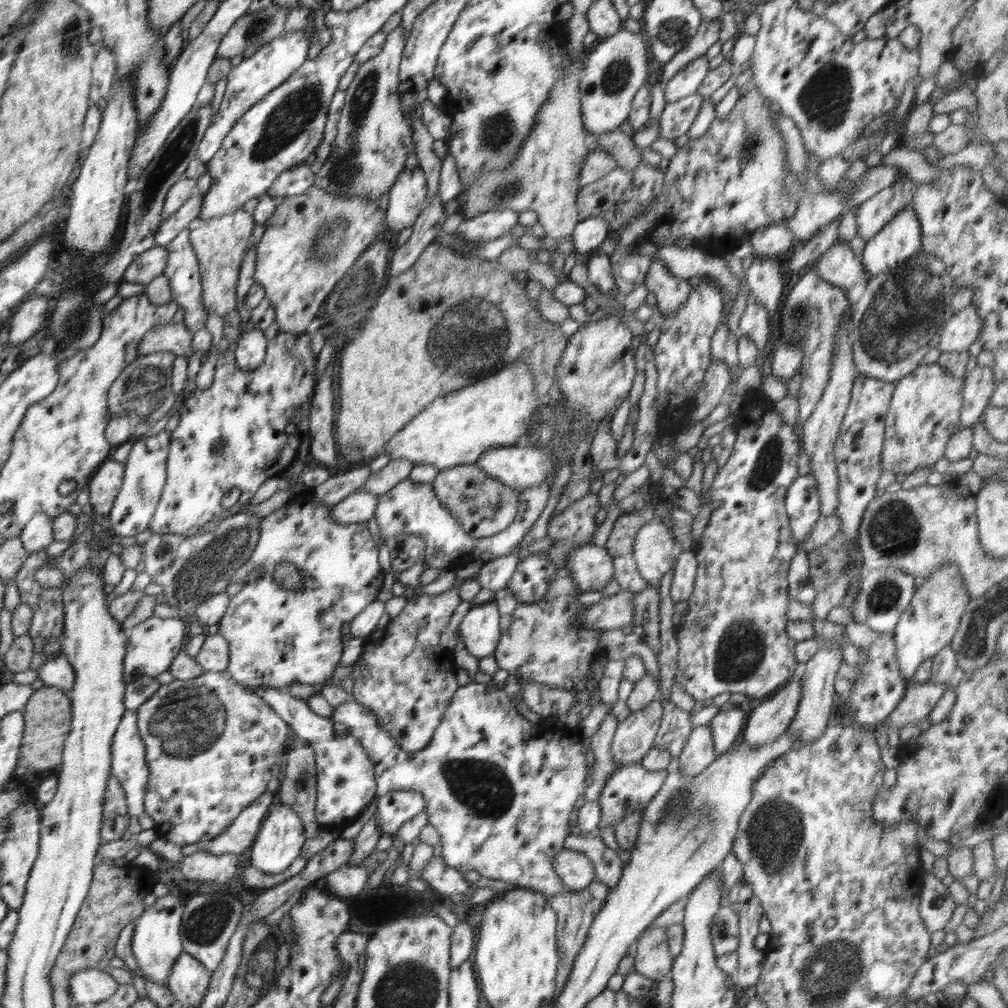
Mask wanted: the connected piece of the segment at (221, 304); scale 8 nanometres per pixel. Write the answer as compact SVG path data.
M242 209L213 219L196 219L188 226L189 241L196 252L201 274L201 307L209 317L223 320L223 336L232 341L242 334L236 291L241 264L251 242L254 226L253 214Z

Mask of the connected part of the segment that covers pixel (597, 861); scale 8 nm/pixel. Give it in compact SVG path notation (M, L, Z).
M579 831L571 832L564 841L564 848L568 850L575 850L576 852L580 851L582 854L585 854L594 865L596 879L600 882L609 886L609 894L611 890L618 884L620 880L624 862L618 856L618 852L613 851L610 847L606 846L598 835L598 832L588 832L581 833Z

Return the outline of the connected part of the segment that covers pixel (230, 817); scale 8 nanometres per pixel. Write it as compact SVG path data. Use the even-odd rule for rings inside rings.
M227 670L206 671L196 679L175 679L168 685L161 685L157 692L151 694L150 698L147 698L146 702L137 708L137 729L142 740L145 741L145 759L149 768L145 812L156 823L153 830L158 834L158 838L164 838L164 840L174 842L174 844L182 847L195 842L203 845L206 841L214 839L218 834L222 834L222 832L230 827L238 814L266 791L268 781L273 777L271 766L276 762L283 763L288 751L289 742L292 739L289 724L286 724L286 721L282 720L263 698L248 690L248 688L238 685Z

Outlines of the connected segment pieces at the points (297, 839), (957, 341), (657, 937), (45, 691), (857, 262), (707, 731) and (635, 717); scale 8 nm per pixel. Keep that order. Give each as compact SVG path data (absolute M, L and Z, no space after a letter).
M276 801L250 847L250 866L270 875L287 870L290 864L301 856L301 848L308 839L302 824L300 817L291 806Z
M971 304L949 318L939 342L936 344L941 353L962 352L967 350L982 330L982 320L978 318L976 307Z
M648 927L637 939L635 971L657 982L669 977L673 963L667 931L665 928Z
M43 686L35 690L22 711L25 727L18 762L28 766L31 772L52 769L60 762L64 762L62 746L65 746L68 737L60 734L71 732L70 722L73 722L73 714L70 714L70 700L64 696L64 690L54 686Z
M849 241L834 243L813 264L822 280L849 290L864 280L865 268Z
M710 724L697 726L691 730L684 748L677 758L683 777L693 777L708 768L718 755L713 747Z
M654 699L617 724L611 742L612 760L617 766L640 764L646 753L655 746L662 717L663 706L660 700Z

